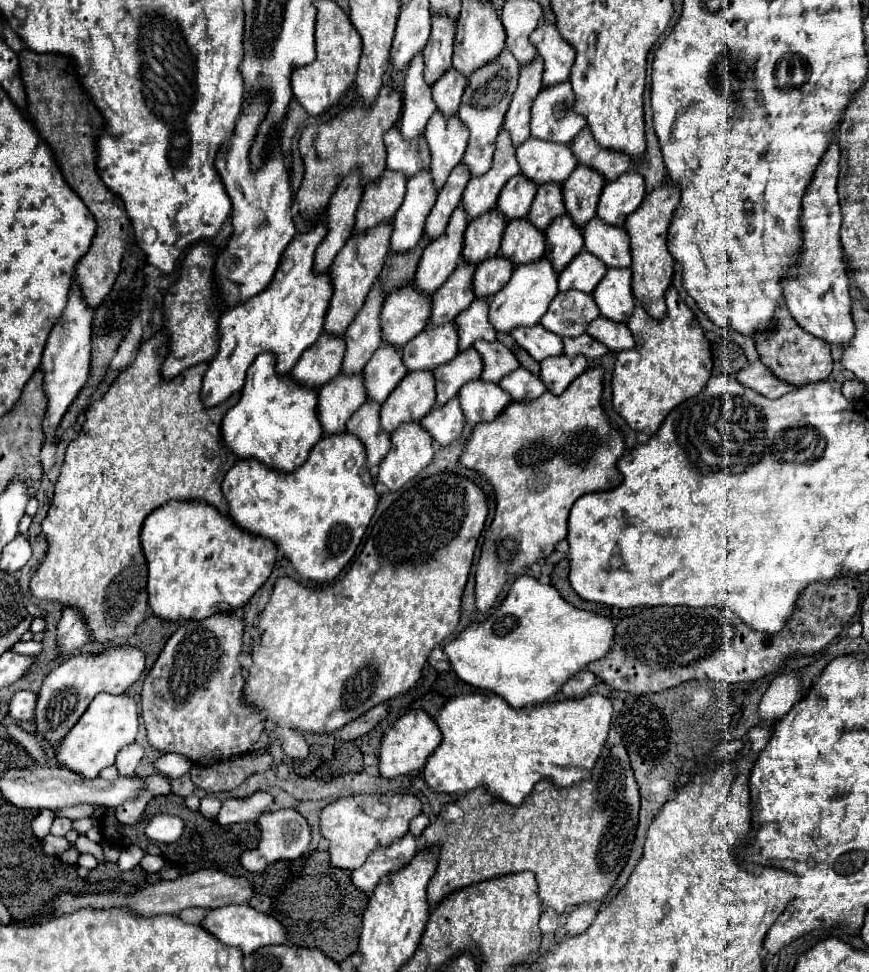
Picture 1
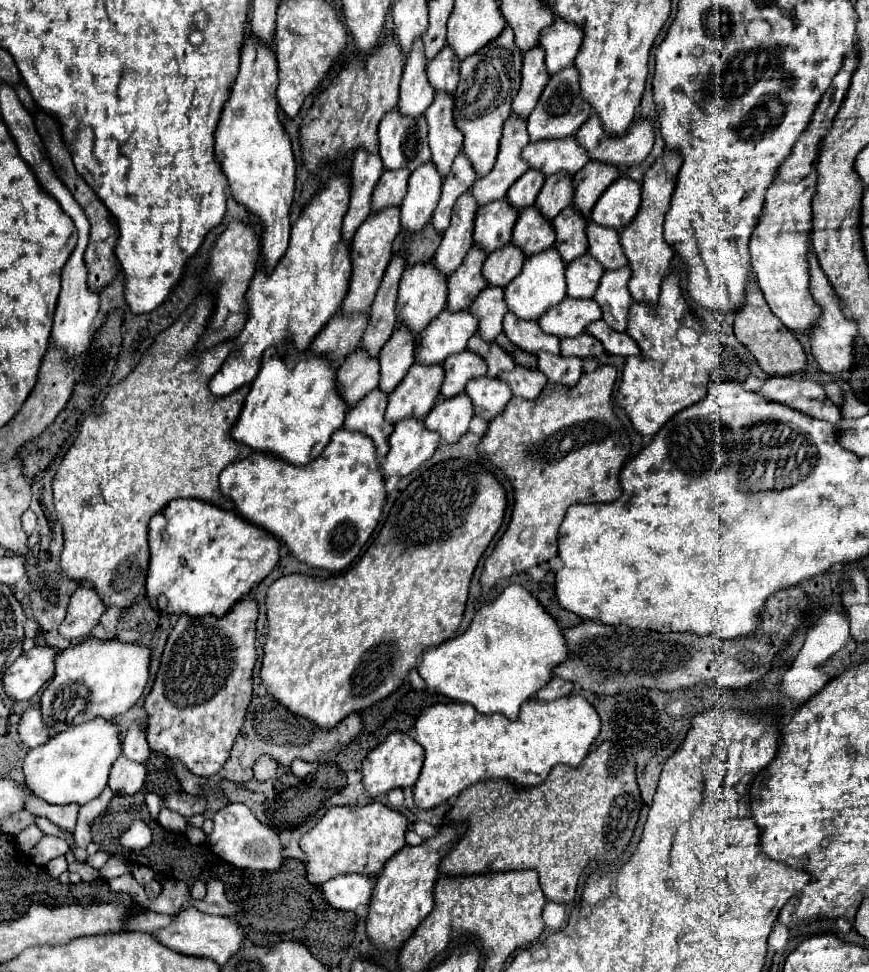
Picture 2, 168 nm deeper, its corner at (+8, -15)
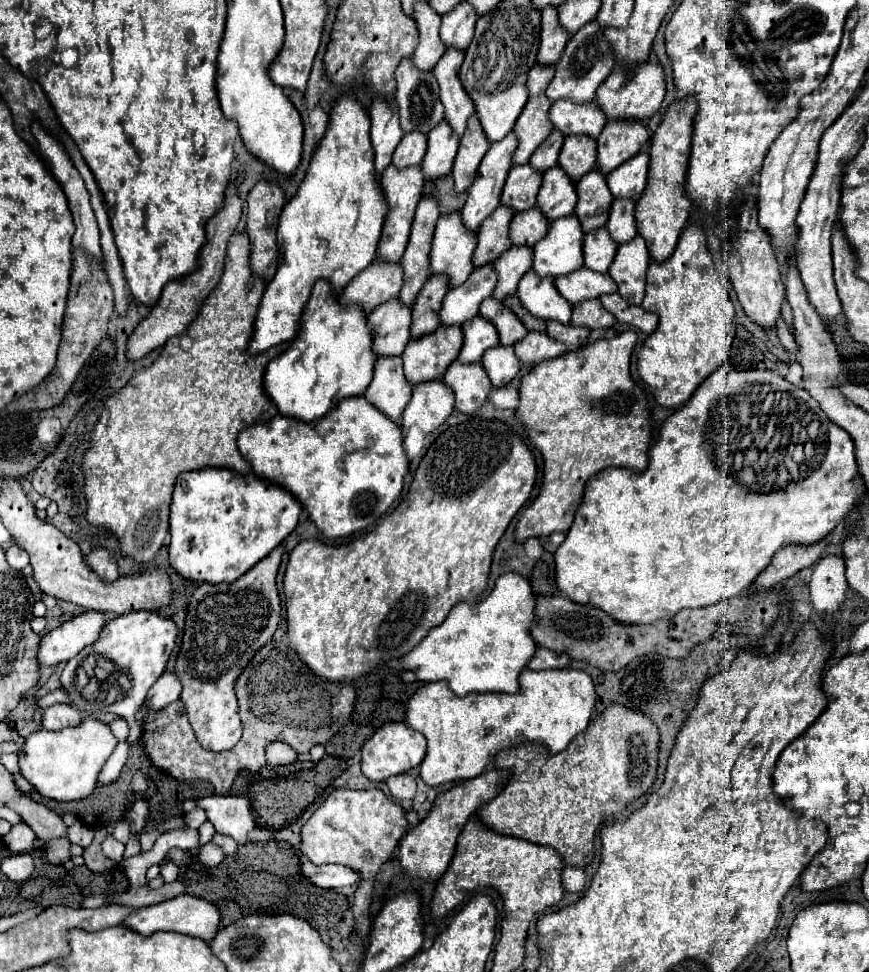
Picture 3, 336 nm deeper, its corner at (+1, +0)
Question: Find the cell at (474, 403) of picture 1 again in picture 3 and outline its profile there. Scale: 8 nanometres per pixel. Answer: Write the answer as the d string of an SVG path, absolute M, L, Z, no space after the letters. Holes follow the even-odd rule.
M496 345L484 353L482 367L488 373L492 387L506 387L518 375L520 361L516 359L512 347Z

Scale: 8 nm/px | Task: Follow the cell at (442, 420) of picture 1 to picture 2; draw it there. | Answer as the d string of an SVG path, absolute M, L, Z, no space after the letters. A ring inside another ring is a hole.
M461 392L451 398L439 398L433 410L425 416L425 426L439 432L443 442L455 444L469 430L473 416L473 404L469 402L469 396Z

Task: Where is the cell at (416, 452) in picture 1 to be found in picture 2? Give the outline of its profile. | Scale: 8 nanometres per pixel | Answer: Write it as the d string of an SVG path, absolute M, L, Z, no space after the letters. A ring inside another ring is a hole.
M405 418L397 422L393 434L389 436L389 454L381 458L383 476L389 478L393 474L411 474L433 456L439 440L439 434L427 430L423 420Z

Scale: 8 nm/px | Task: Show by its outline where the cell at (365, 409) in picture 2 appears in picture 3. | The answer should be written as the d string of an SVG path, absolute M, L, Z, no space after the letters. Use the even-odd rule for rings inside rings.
M382 357L376 361L372 383L364 393L366 401L386 413L386 417L390 417L394 423L400 421L412 395L410 385L404 381L400 357Z

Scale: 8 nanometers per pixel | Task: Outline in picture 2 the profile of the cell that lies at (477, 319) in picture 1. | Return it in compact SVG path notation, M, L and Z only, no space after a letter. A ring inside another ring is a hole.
M487 286L469 308L479 318L479 334L487 342L495 340L495 336L501 332L501 322L503 316L507 314L503 292L505 292L503 288Z

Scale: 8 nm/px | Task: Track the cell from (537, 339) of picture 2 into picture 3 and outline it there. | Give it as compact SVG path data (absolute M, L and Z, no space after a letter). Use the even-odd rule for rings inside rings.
M526 273L520 279L516 295L530 315L542 321L554 319L562 325L570 323L572 307L568 307L568 301L558 295L552 279L540 279L536 277L536 273Z

